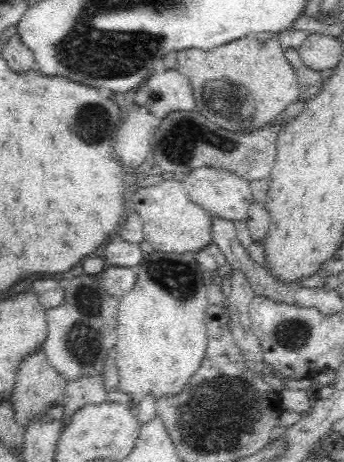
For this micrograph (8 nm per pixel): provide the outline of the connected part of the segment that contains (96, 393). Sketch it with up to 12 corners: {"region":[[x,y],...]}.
{"region":[[102,374],[70,380],[65,388],[66,426],[80,406],[102,404]]}

